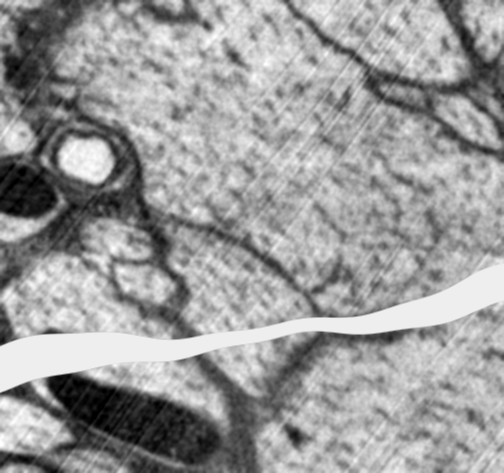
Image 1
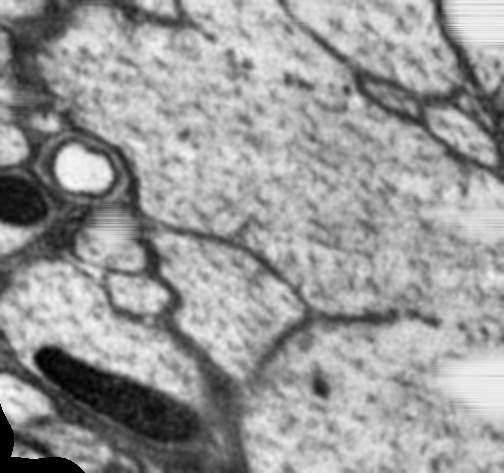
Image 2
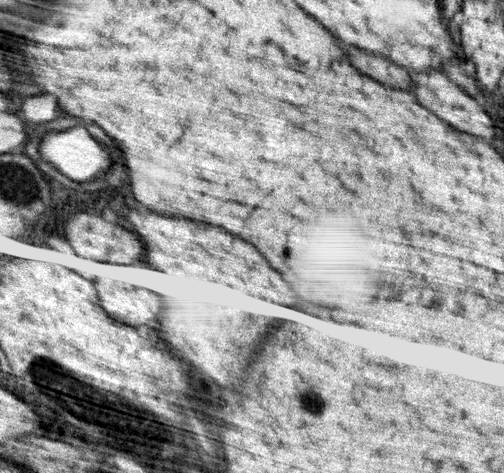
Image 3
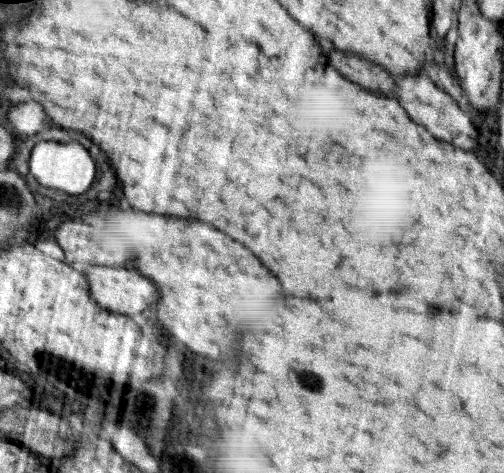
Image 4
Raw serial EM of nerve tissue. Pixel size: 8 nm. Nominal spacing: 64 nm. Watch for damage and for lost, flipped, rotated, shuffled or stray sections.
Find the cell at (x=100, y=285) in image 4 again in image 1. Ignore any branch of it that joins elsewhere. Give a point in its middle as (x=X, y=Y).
(x=148, y=283)

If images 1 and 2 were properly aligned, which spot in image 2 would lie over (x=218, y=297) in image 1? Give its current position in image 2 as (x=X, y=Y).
(x=220, y=305)

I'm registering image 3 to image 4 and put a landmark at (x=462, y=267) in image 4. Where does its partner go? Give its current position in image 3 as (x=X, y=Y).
(x=466, y=250)

